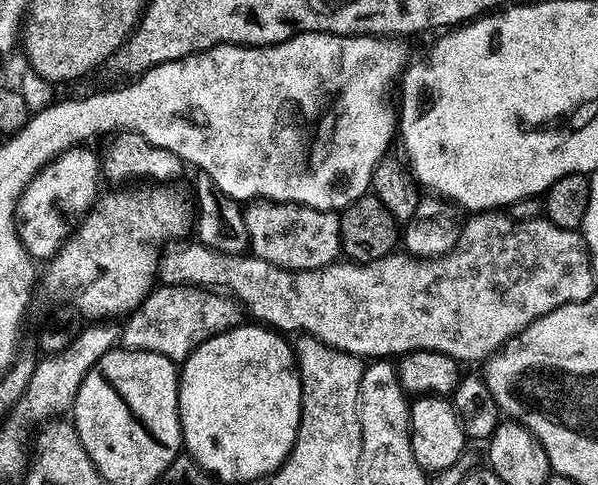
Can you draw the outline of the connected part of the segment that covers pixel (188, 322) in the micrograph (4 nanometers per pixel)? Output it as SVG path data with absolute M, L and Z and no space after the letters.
M158 285L149 291L149 295L137 305L124 319L121 326L120 345L127 350L142 350L143 352L159 352L167 356L172 362L181 364L189 357L199 344L203 344L211 336L221 334L229 330L232 326L238 325L242 321L243 310L236 301L227 297L224 293L216 290L206 290L203 286L166 286Z

